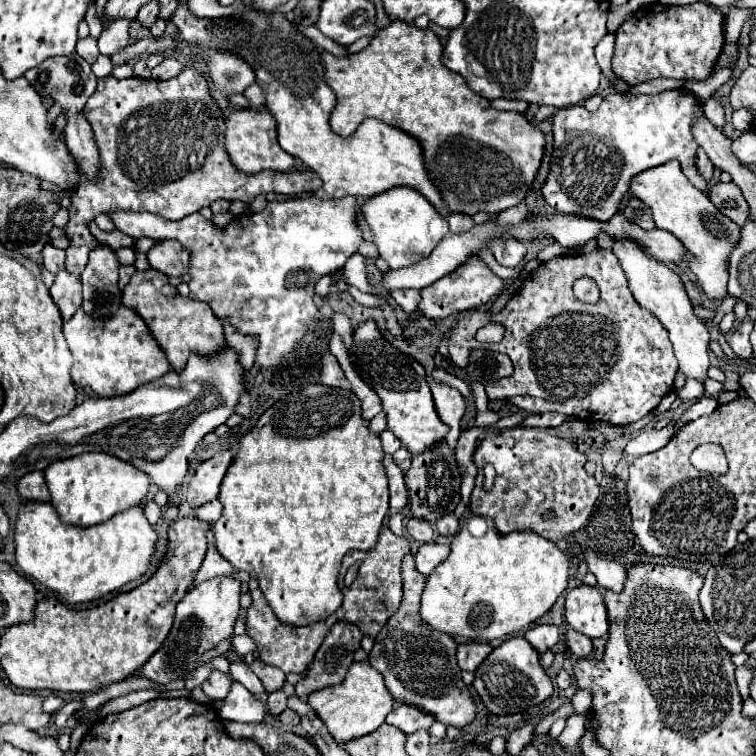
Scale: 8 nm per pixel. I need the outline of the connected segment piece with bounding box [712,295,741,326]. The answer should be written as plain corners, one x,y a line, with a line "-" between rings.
727,295
727,297
722,301
719,311
712,319
712,324
717,326
722,321
723,317
733,311
734,305
740,301
741,299
736,299
736,297
732,297
732,295

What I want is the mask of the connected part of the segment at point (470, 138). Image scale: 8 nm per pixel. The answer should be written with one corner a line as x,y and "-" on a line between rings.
392,21
388,29
376,33
366,49
350,57
338,59
324,51
326,81
338,97
330,125
342,137
352,135
366,117
374,117
402,129
420,143
428,177
440,191
448,211
464,213
470,217
480,211
496,215
506,207
514,207
520,201
526,201
526,193
534,185
542,165
546,139
544,133
524,117
524,113
496,111
492,105
488,105
486,99
476,95
460,73
450,71
442,63
442,51
444,47
440,39
430,29
422,31
404,21

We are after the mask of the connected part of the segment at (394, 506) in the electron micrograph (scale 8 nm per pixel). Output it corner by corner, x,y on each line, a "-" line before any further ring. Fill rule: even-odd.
388,453
384,455
384,467
386,467
386,475
388,475
388,487
390,487
390,513
394,513
408,505
406,485
402,479
402,471
392,461
392,455
388,455

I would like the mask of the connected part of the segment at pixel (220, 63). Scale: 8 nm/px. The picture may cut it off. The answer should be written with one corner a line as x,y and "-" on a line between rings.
230,53
210,55
210,59
206,61
206,67
208,67
208,77
210,77
212,85
218,87
218,91
224,97
244,93
248,89
248,85
252,85
256,81
252,69

